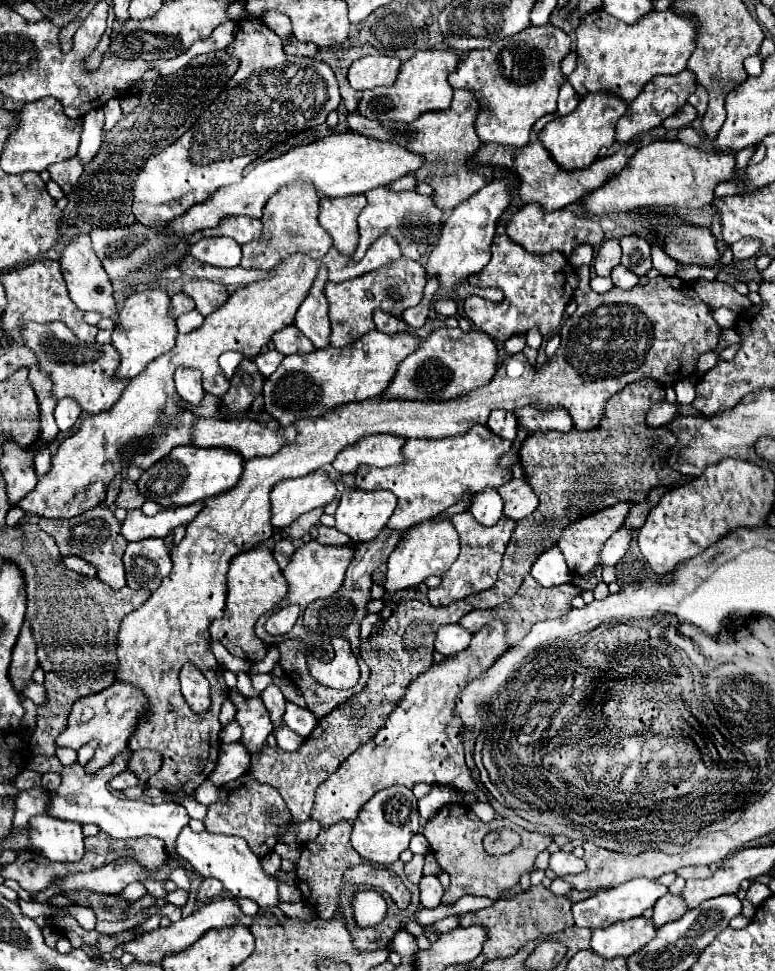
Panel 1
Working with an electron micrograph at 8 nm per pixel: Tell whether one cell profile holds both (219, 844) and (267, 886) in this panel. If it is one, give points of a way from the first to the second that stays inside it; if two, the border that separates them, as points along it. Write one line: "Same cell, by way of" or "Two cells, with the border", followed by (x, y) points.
Same cell, by way of (237, 868), (258, 886)

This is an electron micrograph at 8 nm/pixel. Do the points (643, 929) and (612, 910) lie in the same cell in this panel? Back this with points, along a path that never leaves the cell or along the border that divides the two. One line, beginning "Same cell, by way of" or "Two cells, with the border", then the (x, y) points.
Two cells, with the border (592, 931), (594, 929), (608, 928), (612, 923), (617, 923), (619, 920), (628, 920), (642, 916)

